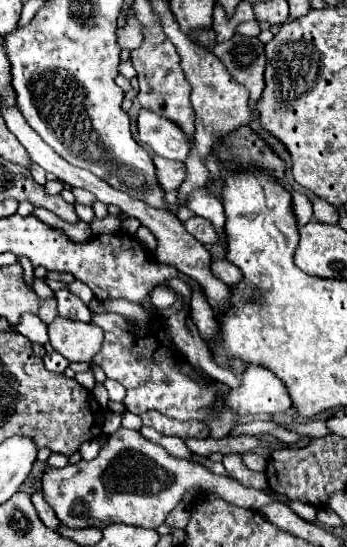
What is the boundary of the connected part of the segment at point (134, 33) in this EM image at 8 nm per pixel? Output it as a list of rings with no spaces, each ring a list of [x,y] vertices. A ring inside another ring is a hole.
[[[127,18],[127,26],[123,30],[117,32],[119,36],[119,46],[133,50],[137,48],[137,44],[141,44],[141,28],[137,28],[137,24],[133,24],[133,20]]]

